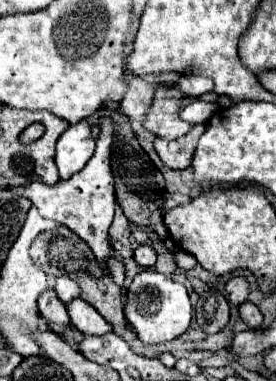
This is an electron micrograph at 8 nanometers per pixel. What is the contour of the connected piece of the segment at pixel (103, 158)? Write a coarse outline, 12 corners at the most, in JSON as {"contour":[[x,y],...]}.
{"contour":[[99,123],[95,155],[57,185],[19,189],[45,219],[69,227],[105,275],[117,205],[109,163],[113,123]]}

